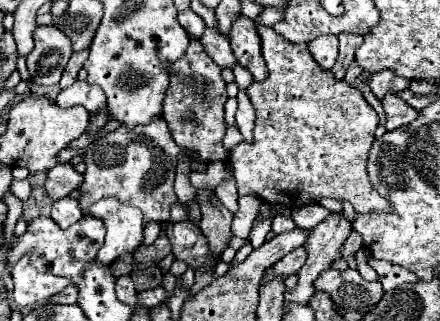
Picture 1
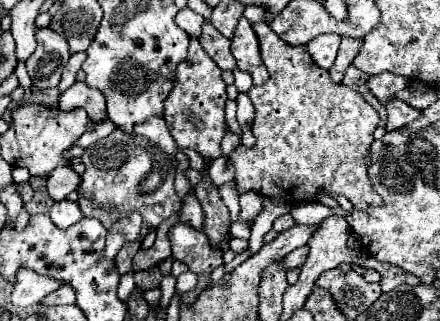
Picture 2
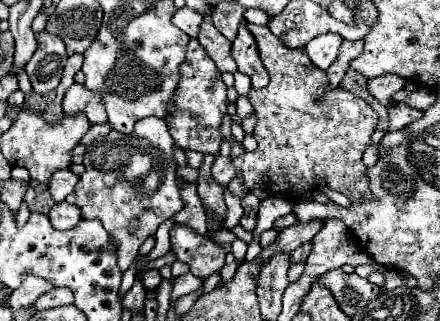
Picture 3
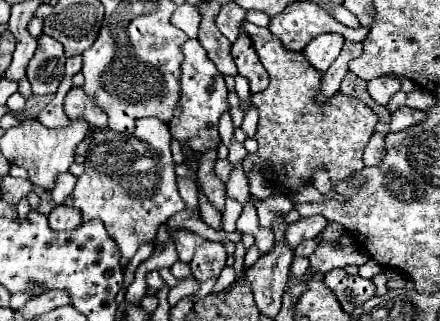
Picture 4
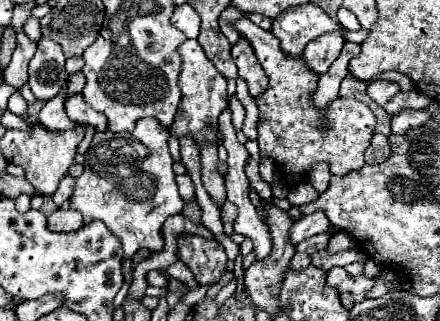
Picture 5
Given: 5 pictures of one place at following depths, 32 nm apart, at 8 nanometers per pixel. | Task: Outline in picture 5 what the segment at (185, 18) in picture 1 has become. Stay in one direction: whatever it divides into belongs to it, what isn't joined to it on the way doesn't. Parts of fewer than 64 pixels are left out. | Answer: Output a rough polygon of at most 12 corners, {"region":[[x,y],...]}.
{"region":[[190,4],[176,6],[172,24],[186,34],[198,38],[200,16]]}

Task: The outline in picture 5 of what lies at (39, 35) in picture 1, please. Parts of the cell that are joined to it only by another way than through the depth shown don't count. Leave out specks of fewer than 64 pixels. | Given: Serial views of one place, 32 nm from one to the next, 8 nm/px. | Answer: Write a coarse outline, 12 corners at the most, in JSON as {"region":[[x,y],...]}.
{"region":[[42,38],[30,62],[38,100],[54,98],[68,80],[60,44]]}

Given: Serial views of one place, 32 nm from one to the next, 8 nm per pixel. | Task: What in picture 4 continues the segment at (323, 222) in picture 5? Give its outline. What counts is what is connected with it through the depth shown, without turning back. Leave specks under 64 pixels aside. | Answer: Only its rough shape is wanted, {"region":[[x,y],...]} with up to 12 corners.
{"region":[[310,216],[288,226],[288,246],[318,236],[326,228],[324,216]]}

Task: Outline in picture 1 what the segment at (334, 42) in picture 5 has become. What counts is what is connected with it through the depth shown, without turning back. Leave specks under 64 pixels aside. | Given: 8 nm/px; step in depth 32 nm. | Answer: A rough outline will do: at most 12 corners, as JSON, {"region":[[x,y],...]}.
{"region":[[318,36],[308,44],[312,58],[326,70],[338,56],[338,36]]}

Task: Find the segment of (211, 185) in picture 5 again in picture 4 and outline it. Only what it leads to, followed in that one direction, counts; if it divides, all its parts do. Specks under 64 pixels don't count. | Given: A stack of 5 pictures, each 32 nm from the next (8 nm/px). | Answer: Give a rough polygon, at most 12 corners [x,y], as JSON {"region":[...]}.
{"region":[[216,150],[202,152],[198,178],[208,200],[222,212],[226,186],[214,174]]}

